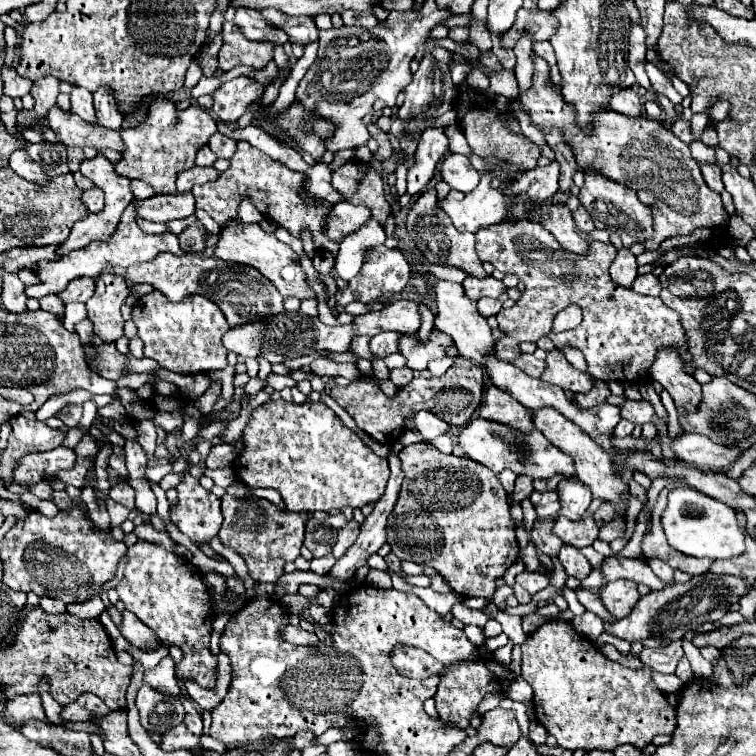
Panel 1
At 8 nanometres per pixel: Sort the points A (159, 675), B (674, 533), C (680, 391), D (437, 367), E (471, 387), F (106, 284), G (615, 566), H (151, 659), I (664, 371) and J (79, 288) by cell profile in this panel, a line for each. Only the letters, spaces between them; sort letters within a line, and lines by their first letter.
A
B
C I
D
E
F
G
H
J

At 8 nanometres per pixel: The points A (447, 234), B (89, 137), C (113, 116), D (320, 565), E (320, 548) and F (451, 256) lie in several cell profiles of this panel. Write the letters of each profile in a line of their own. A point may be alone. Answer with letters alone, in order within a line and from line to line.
A F
B
C
D
E

